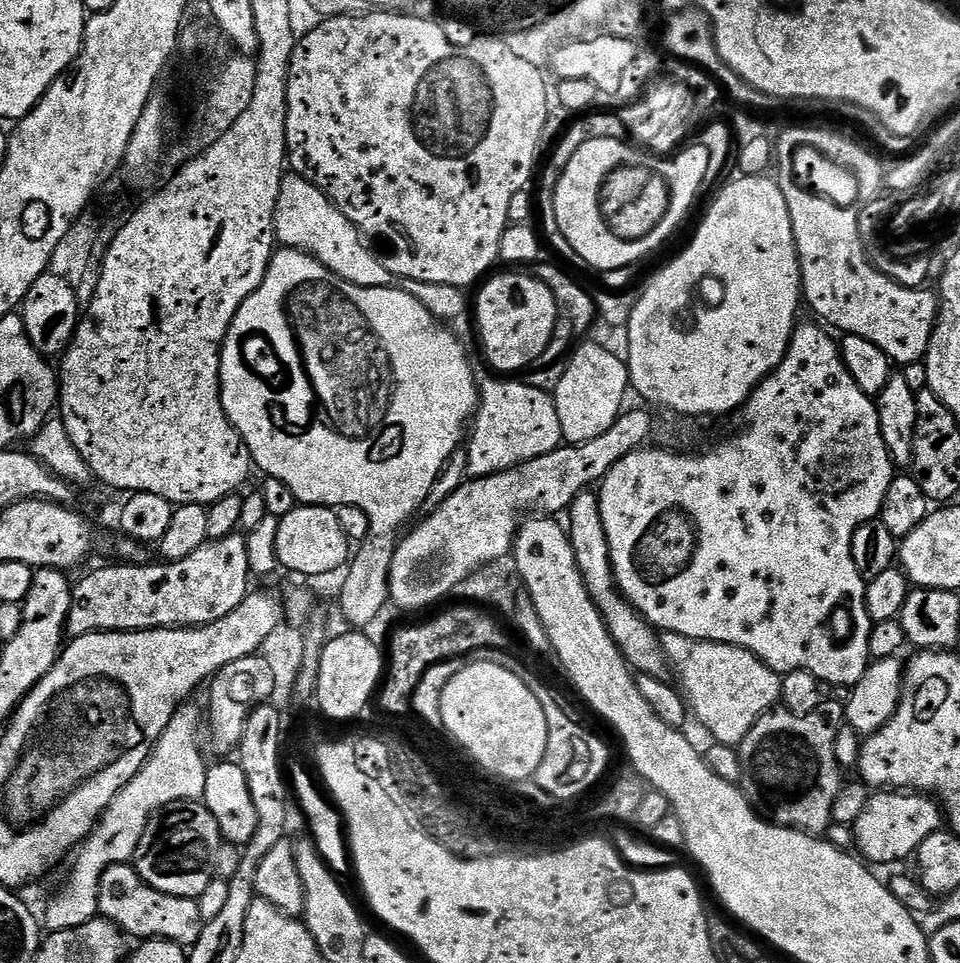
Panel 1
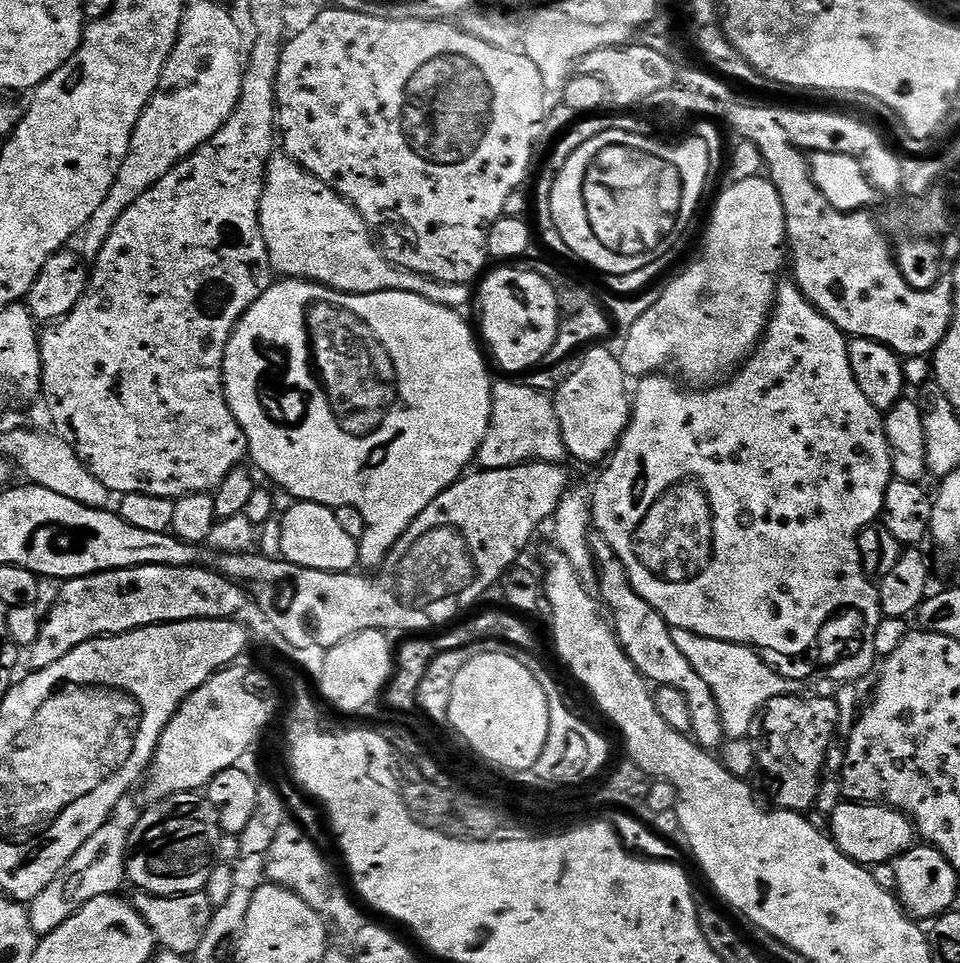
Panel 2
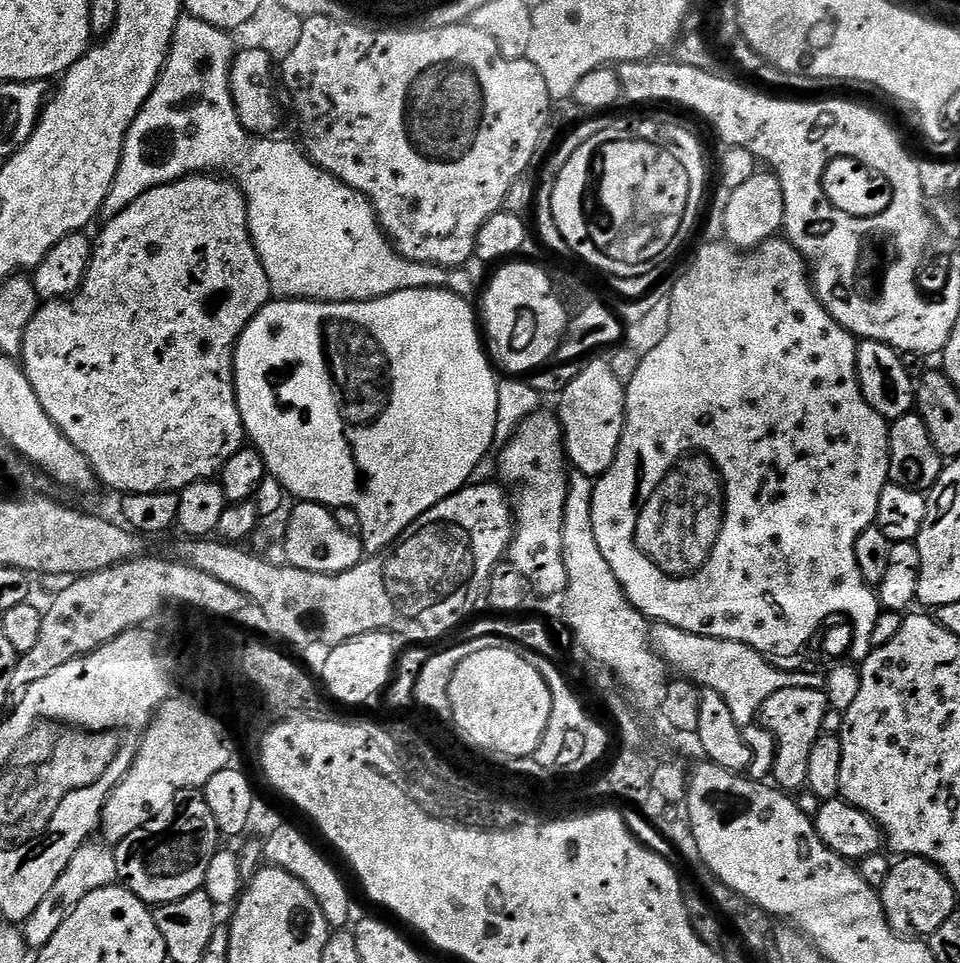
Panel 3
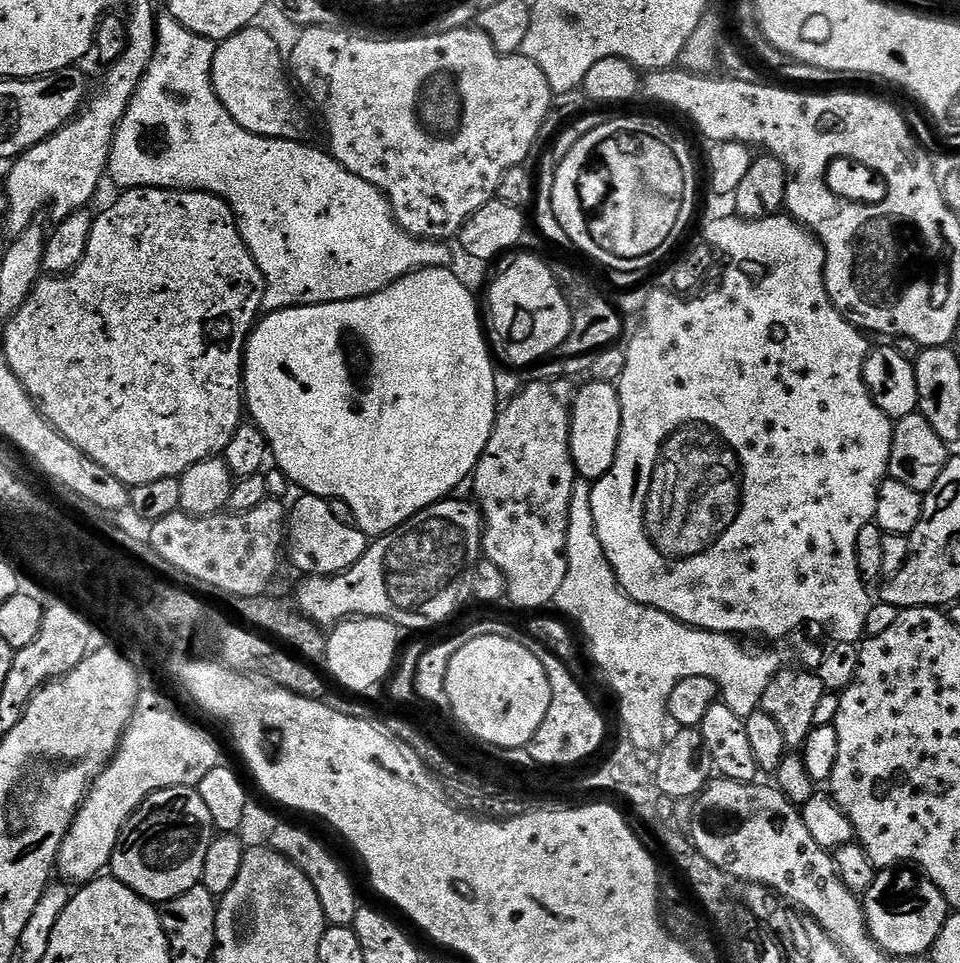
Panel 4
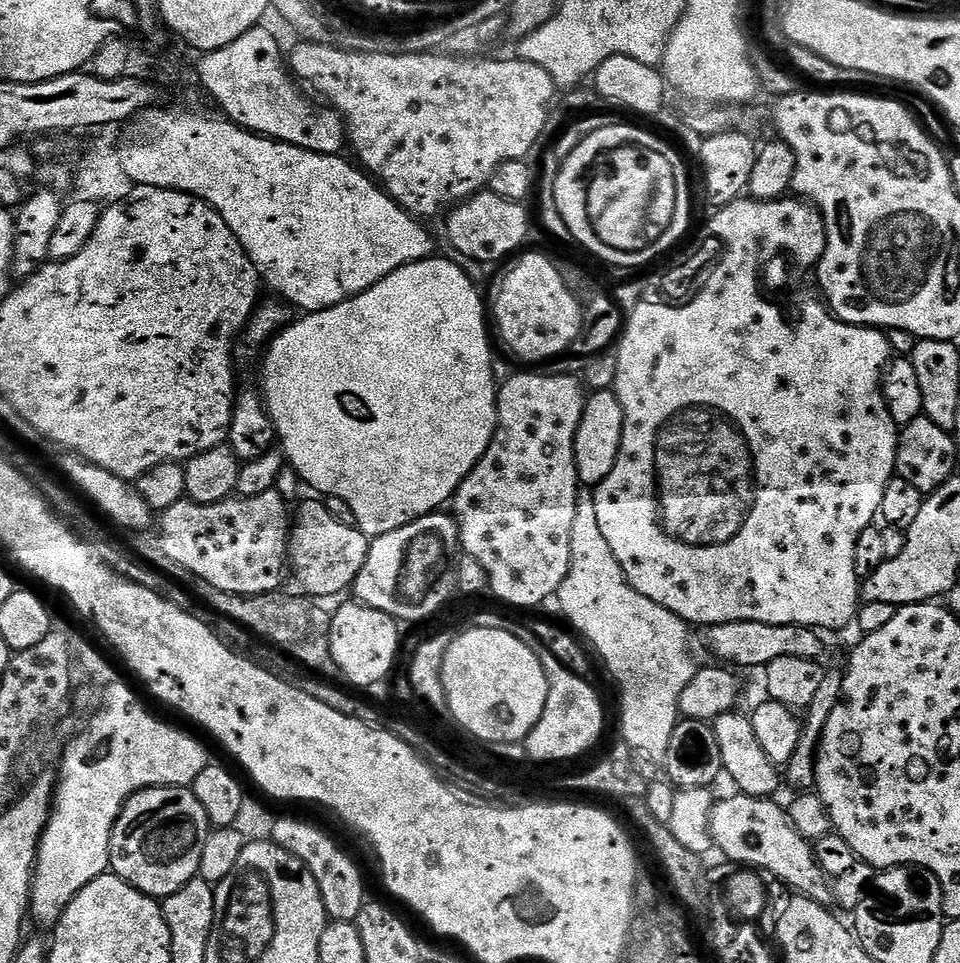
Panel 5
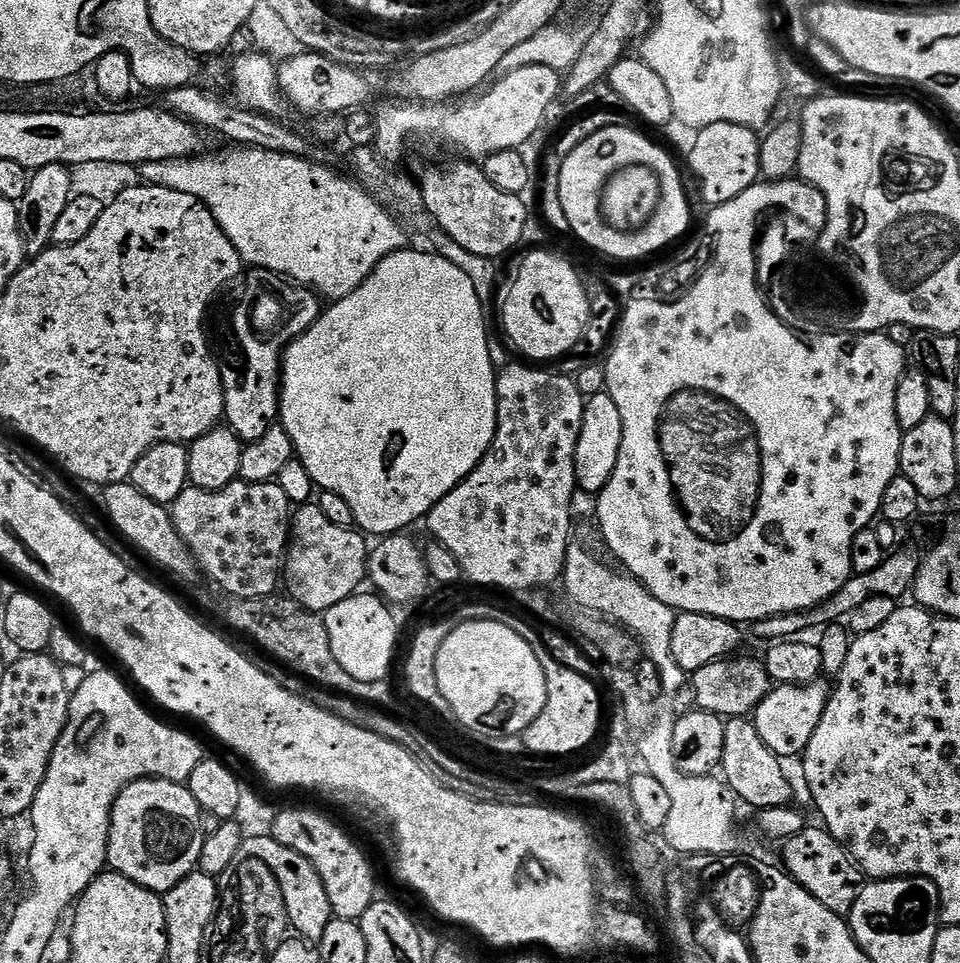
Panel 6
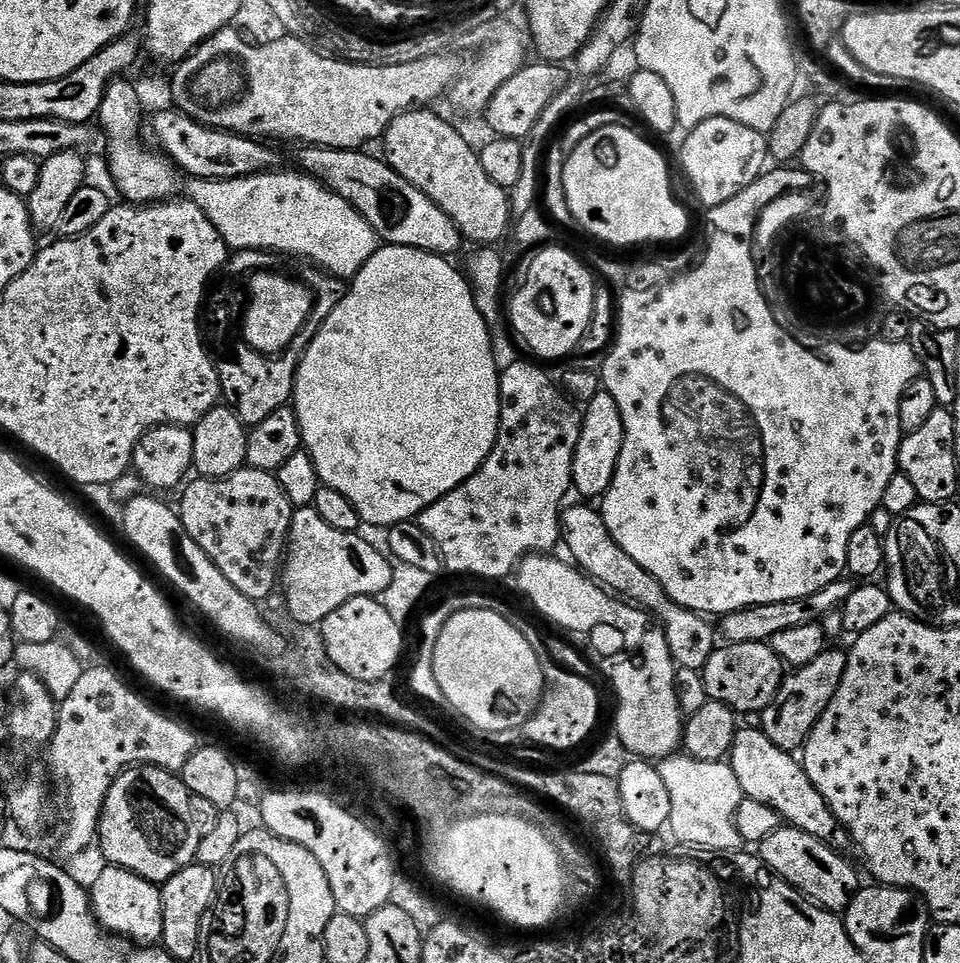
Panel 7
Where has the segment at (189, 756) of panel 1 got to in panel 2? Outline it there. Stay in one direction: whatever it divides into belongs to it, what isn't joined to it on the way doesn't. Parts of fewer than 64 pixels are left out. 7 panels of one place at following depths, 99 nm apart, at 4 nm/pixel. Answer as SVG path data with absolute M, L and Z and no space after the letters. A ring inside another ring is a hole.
M132 798L120 800L102 830L98 830L98 834L91 836L81 846L78 854L74 854L74 858L66 862L58 878L54 878L54 882L50 882L50 886L46 886L46 890L42 890L38 898L30 901L28 917L37 937L43 938L58 930L58 926L62 926L66 918L73 916L83 904L90 902L95 896L114 896L121 891L120 887L125 887L124 857L128 855L128 833L134 830L141 815L141 809L136 809Z

